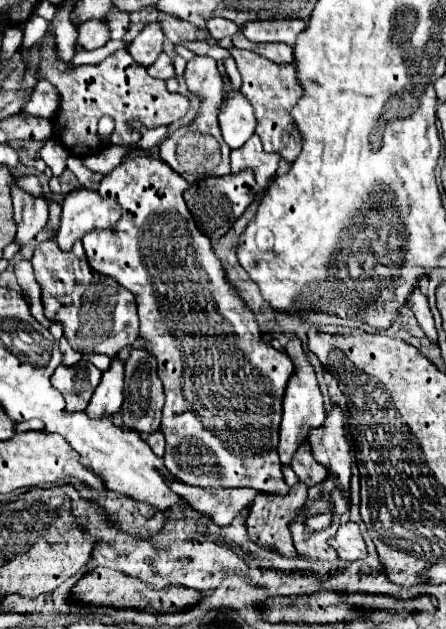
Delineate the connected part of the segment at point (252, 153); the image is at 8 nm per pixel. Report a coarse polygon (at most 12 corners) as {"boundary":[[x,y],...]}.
{"boundary":[[258,135],[230,153],[232,173],[252,169],[266,187],[278,171],[278,153],[262,149]]}

